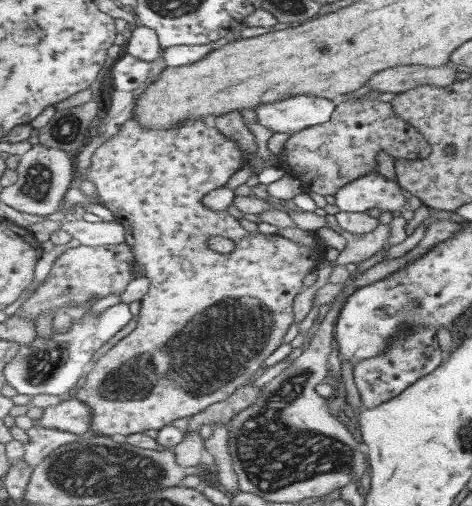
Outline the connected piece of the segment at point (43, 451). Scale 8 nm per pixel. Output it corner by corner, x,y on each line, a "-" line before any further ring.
37,425
25,432
28,434
29,439
23,445
25,448
24,457
27,463
33,465
41,464
43,457
47,457
62,445
77,442
85,438
76,433

